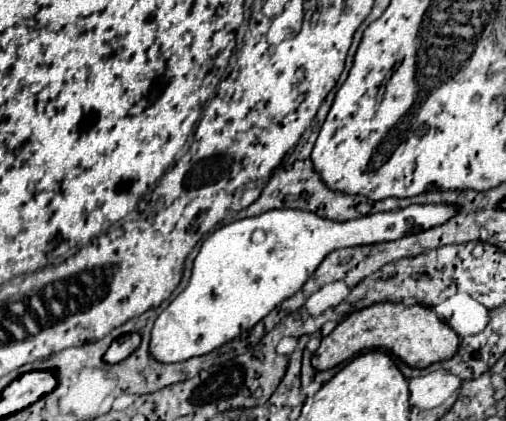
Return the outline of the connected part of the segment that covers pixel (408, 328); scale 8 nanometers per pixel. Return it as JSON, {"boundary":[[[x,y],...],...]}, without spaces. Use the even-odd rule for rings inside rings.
{"boundary":[[[376,303],[362,311],[350,313],[328,337],[322,339],[318,351],[312,357],[312,365],[318,371],[332,369],[350,357],[370,351],[370,349],[384,349],[402,359],[408,367],[424,369],[432,363],[452,359],[458,353],[460,337],[442,323],[432,309],[422,305],[404,307],[402,303]]]}

